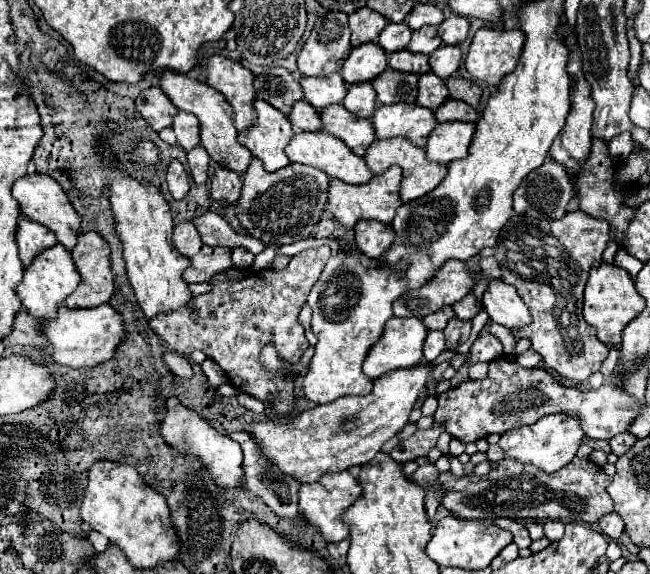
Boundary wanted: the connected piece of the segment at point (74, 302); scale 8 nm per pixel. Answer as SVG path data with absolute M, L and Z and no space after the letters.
M83 232L71 250L75 268L81 274L77 290L63 302L67 308L95 308L113 296L113 274L109 246L97 232Z

